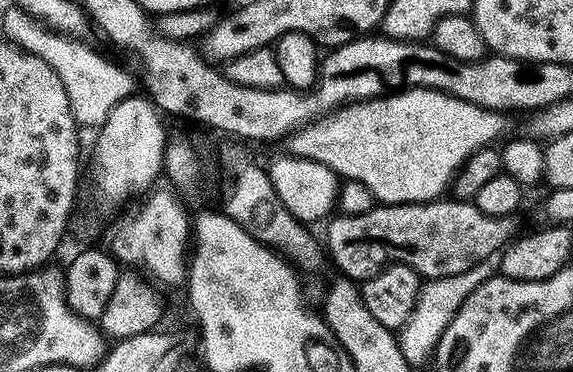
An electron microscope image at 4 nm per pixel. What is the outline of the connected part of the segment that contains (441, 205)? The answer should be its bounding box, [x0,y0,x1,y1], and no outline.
[324,198,521,282]

